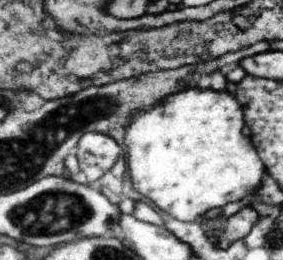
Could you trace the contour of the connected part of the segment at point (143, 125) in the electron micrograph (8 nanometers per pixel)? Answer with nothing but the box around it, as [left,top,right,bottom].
[125,87,265,221]

